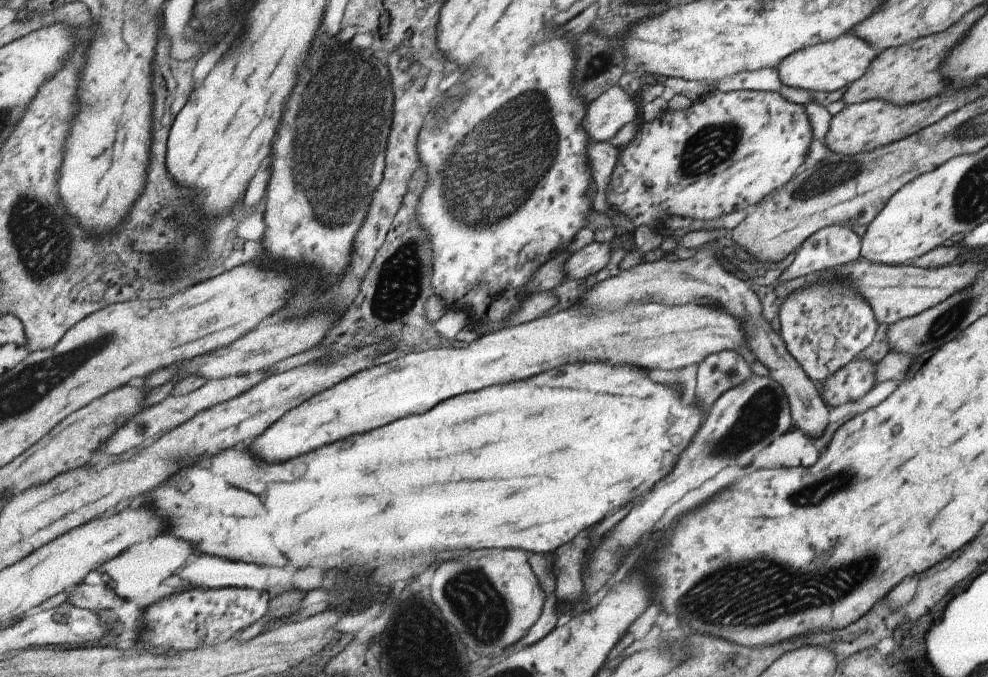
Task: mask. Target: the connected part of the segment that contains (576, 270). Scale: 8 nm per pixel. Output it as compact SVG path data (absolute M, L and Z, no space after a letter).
M594 241L589 246L581 248L577 253L567 255L567 264L563 268L567 279L585 279L606 268L611 256L609 243Z

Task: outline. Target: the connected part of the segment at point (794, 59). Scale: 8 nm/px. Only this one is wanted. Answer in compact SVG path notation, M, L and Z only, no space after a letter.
M848 33L831 42L819 42L813 46L805 46L795 54L789 54L783 62L777 64L776 70L779 72L781 85L828 93L845 88L861 78L875 58L877 50L873 50L863 38Z

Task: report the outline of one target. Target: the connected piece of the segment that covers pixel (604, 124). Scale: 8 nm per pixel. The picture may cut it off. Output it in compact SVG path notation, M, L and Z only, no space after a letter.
M615 86L604 92L594 102L589 103L587 110L586 126L587 134L591 134L595 143L608 142L625 124L633 122L639 112L640 101L636 93L629 94L619 86Z

